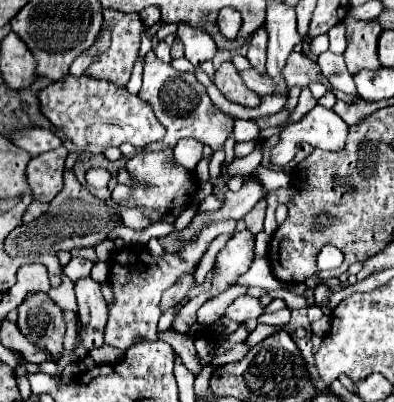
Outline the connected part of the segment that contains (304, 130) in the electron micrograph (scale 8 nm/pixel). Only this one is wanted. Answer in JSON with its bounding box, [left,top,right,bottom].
[271,105,347,165]

